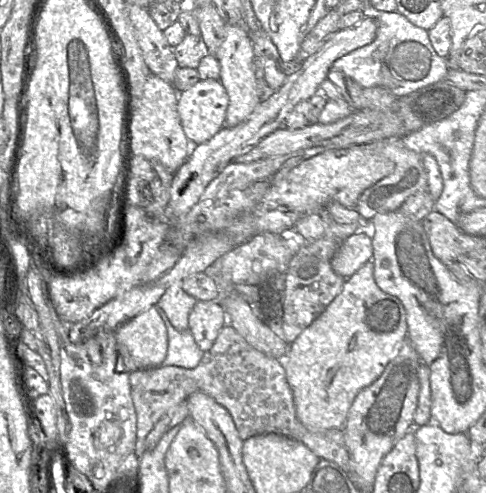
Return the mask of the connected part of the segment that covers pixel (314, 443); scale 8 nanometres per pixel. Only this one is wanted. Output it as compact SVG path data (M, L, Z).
M229 323L220 329L212 347L194 369L161 365L130 372L129 382L137 418L135 452L139 461L146 451L146 437L158 420L192 393L202 391L229 412L243 441L259 434L279 434L303 443L317 457L335 463L348 475L349 454L342 430L307 429L296 416L292 391L280 361L253 348Z

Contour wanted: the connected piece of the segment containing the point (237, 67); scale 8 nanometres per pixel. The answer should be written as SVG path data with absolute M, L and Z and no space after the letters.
M226 23L225 39L214 55L220 64L219 81L229 96L224 126L232 128L246 120L262 101L261 88L254 71L253 42L245 26Z

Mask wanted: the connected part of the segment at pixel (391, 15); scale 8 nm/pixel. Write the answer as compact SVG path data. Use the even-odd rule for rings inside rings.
M369 5L365 16L377 23L375 39L360 48L338 58L332 70L341 71L363 87L383 87L396 97L409 95L430 84L445 80L449 70L448 59L439 56L433 49L428 31L412 24L397 11L384 12Z

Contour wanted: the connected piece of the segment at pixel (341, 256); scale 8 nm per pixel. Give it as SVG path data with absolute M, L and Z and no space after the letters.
M357 231L342 243L330 265L335 273L347 279L372 257L372 239L366 232Z

